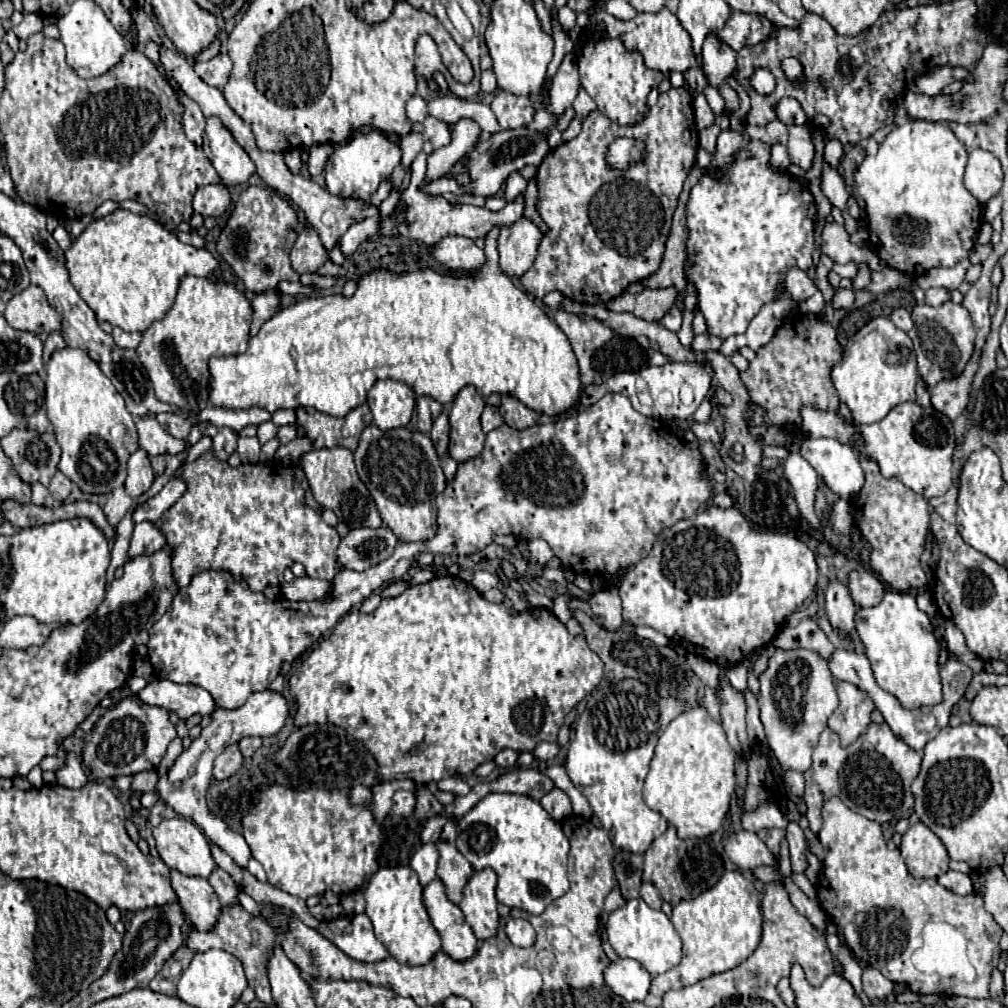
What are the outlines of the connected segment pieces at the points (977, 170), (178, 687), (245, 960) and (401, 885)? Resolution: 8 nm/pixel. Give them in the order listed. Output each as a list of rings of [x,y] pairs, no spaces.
[[[972,150],[964,172],[964,186],[980,204],[986,204],[1000,192],[1002,180],[1004,172],[1000,168],[1000,160],[986,150]]]
[[[156,678],[144,690],[140,690],[136,694],[130,688],[120,690],[120,694],[114,700],[114,704],[110,704],[108,708],[98,706],[90,714],[90,718],[86,718],[80,724],[80,728],[84,732],[90,732],[94,728],[94,722],[98,718],[102,718],[102,714],[106,710],[112,710],[114,706],[118,706],[118,702],[122,702],[126,698],[132,698],[132,696],[136,696],[140,702],[144,702],[148,706],[162,706],[162,708],[166,708],[170,712],[176,712],[180,720],[188,720],[194,714],[208,716],[210,714],[210,708],[214,708],[214,702],[210,702],[210,694],[204,688],[194,686],[194,684],[174,684],[170,680]]]
[[[240,904],[222,906],[220,916],[218,916],[218,920],[216,920],[216,924],[214,924],[214,928],[210,932],[192,930],[188,934],[188,938],[186,938],[186,946],[190,950],[194,950],[194,954],[202,954],[202,952],[206,952],[210,948],[220,948],[220,950],[226,950],[232,956],[236,956],[244,966],[244,972],[246,972],[250,988],[256,992],[256,996],[262,1002],[272,1002],[270,984],[268,984],[268,976],[266,976],[266,960],[272,954],[274,942],[276,942],[276,932],[260,916],[254,916],[254,914],[246,912]]]
[[[410,866],[380,867],[370,878],[364,898],[366,916],[374,924],[376,938],[398,962],[420,966],[430,962],[432,956],[440,950],[440,934],[430,922],[430,916],[422,902],[422,886],[418,882],[418,874],[414,874]]]

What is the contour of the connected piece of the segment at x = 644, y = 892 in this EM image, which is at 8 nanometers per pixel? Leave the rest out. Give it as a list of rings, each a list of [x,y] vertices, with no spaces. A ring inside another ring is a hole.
[[[644,882],[642,888],[640,888],[640,898],[650,906],[650,908],[660,908],[662,906],[662,898],[660,898],[660,892],[654,888],[654,884],[650,882]]]

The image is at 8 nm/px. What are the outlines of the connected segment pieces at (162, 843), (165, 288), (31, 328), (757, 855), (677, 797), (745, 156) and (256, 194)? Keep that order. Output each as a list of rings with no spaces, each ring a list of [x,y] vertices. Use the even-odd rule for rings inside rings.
[[[182,816],[172,818],[172,820],[162,820],[152,830],[152,836],[156,840],[156,850],[168,868],[176,868],[178,872],[182,872],[186,876],[200,876],[200,878],[208,878],[210,872],[216,868],[212,856],[210,856],[208,838],[192,820],[186,820]]]
[[[118,208],[116,212],[112,212],[112,214],[104,216],[104,218],[92,220],[92,222],[84,228],[84,232],[82,232],[78,238],[72,240],[70,248],[68,248],[64,254],[66,254],[66,268],[68,268],[68,274],[70,274],[70,282],[72,282],[72,286],[78,290],[80,298],[94,310],[96,320],[98,320],[98,322],[110,322],[112,326],[118,326],[118,328],[122,328],[122,330],[126,330],[126,332],[134,332],[134,330],[144,332],[154,320],[162,320],[162,318],[164,318],[164,314],[166,314],[166,312],[170,310],[170,306],[174,304],[176,290],[178,290],[178,278],[182,278],[182,276],[186,276],[186,274],[192,274],[192,276],[210,276],[212,270],[214,270],[216,264],[218,264],[218,260],[216,260],[208,250],[204,250],[204,248],[194,248],[194,246],[190,246],[190,244],[182,244],[174,234],[170,234],[168,230],[164,230],[164,226],[156,224],[154,220],[150,220],[150,218],[146,218],[146,216],[136,216],[136,214],[132,214],[132,212],[128,212],[128,210],[122,210],[122,208]]]
[[[34,284],[6,302],[4,318],[14,330],[32,334],[58,332],[62,326],[62,316],[50,306],[44,290]]]
[[[740,830],[726,838],[724,854],[740,870],[752,870],[756,866],[770,866],[776,862],[766,844],[754,832],[746,830]]]
[[[688,706],[668,724],[656,744],[644,782],[644,802],[676,826],[680,838],[708,836],[716,832],[726,818],[736,786],[734,760],[736,752],[728,744],[722,724],[712,720],[702,706]]]
[[[748,140],[746,146],[742,150],[738,150],[724,168],[716,168],[714,172],[708,172],[708,174],[704,174],[700,178],[700,182],[690,190],[690,198],[688,198],[688,204],[686,204],[688,240],[686,240],[686,266],[684,266],[684,272],[686,272],[686,280],[694,282],[694,288],[696,288],[696,294],[698,294],[696,310],[702,312],[710,336],[726,340],[730,336],[744,334],[748,324],[750,324],[750,320],[760,312],[760,308],[764,304],[774,302],[780,296],[778,286],[784,282],[784,278],[786,278],[790,268],[798,266],[804,272],[810,270],[810,266],[812,266],[812,218],[816,218],[816,204],[814,204],[812,194],[808,192],[808,188],[800,180],[794,180],[788,174],[780,174],[780,172],[772,170],[772,166],[770,166],[770,146],[764,144],[764,142]]]
[[[250,186],[240,194],[230,218],[226,220],[216,242],[216,252],[244,282],[248,292],[274,292],[284,280],[298,282],[298,274],[292,270],[288,258],[298,236],[298,226],[300,220],[286,200],[272,190]]]

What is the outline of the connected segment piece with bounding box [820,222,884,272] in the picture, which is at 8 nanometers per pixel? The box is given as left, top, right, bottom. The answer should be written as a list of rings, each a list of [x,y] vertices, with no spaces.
[[[830,222],[824,226],[822,230],[822,246],[820,252],[830,256],[836,264],[848,264],[848,262],[866,262],[874,272],[882,270],[884,266],[880,266],[878,256],[866,248],[866,246],[856,246],[850,242],[848,232],[844,230],[844,226]]]

